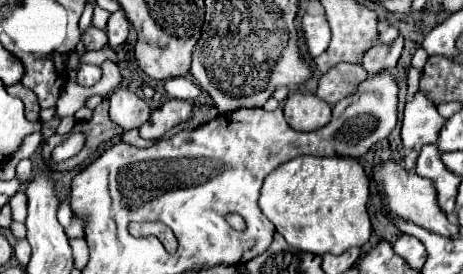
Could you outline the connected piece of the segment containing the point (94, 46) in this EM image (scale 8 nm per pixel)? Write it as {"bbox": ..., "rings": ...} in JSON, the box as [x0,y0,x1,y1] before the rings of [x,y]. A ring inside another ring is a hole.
{"bbox":[81,26,107,50],"rings":[[[89,26],[85,34],[81,34],[81,42],[85,50],[101,50],[107,44],[107,34],[95,26]]]}

